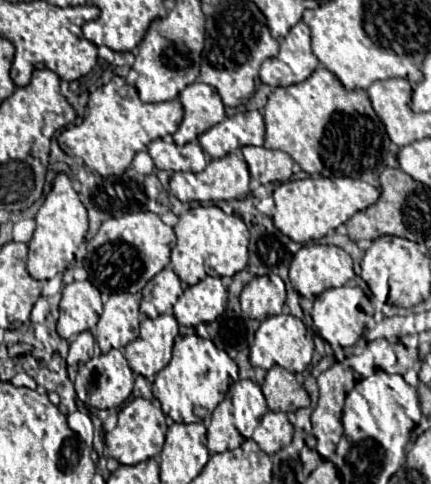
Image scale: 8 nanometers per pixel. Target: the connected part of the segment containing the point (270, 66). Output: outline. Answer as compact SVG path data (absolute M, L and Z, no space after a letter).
M300 21L282 39L278 55L262 63L260 79L270 87L286 87L308 79L318 65L320 61L310 49L310 29Z

